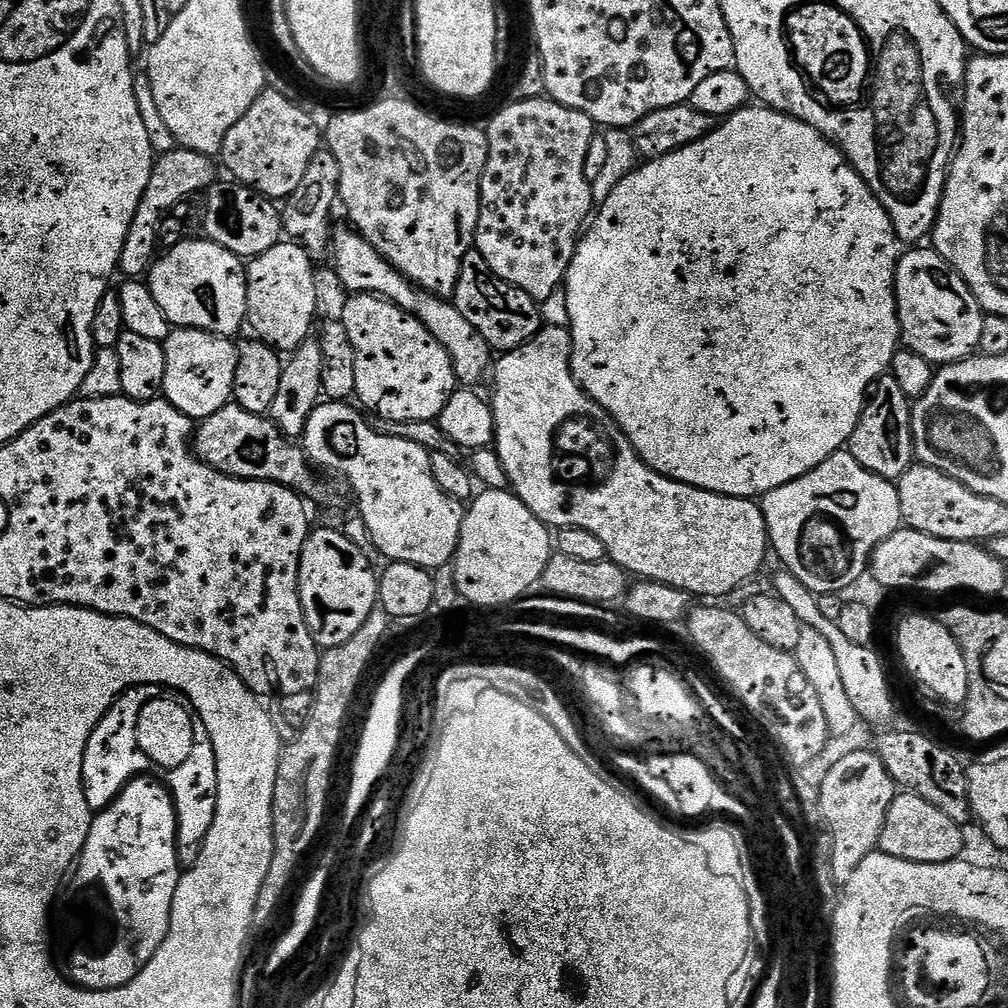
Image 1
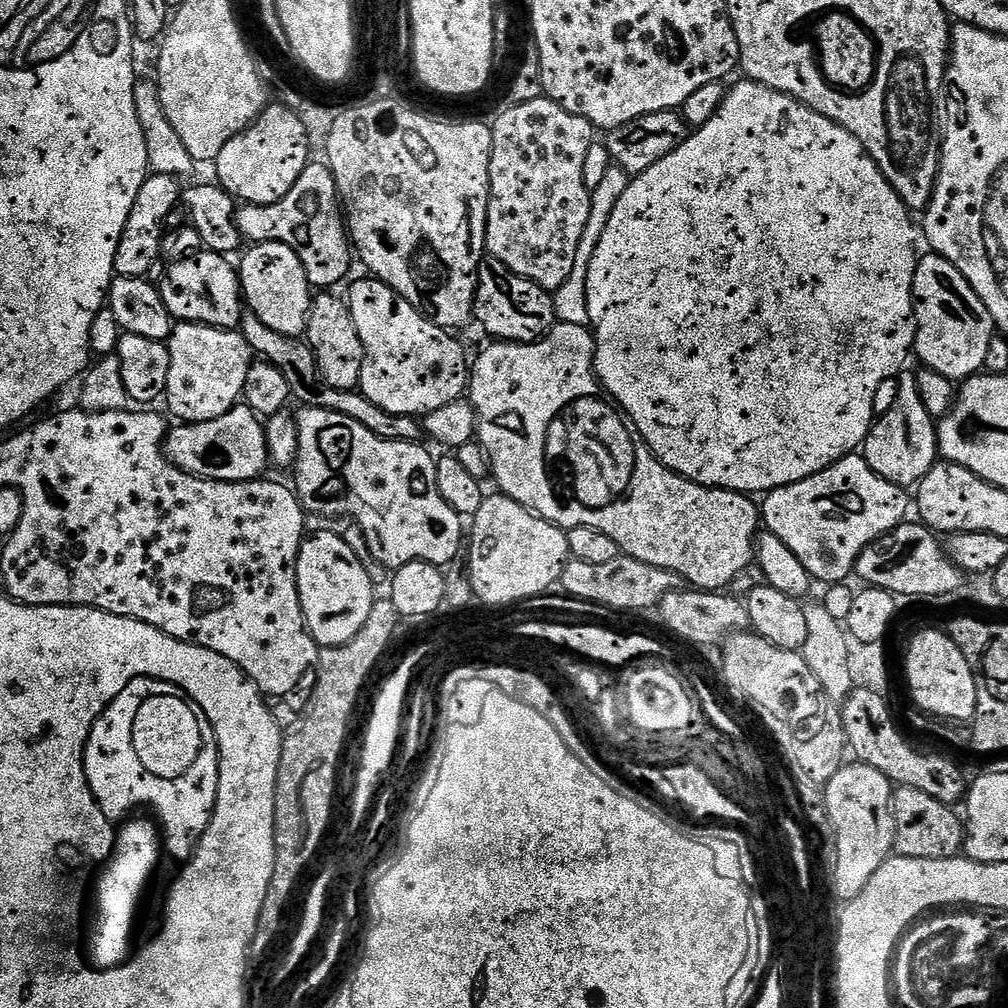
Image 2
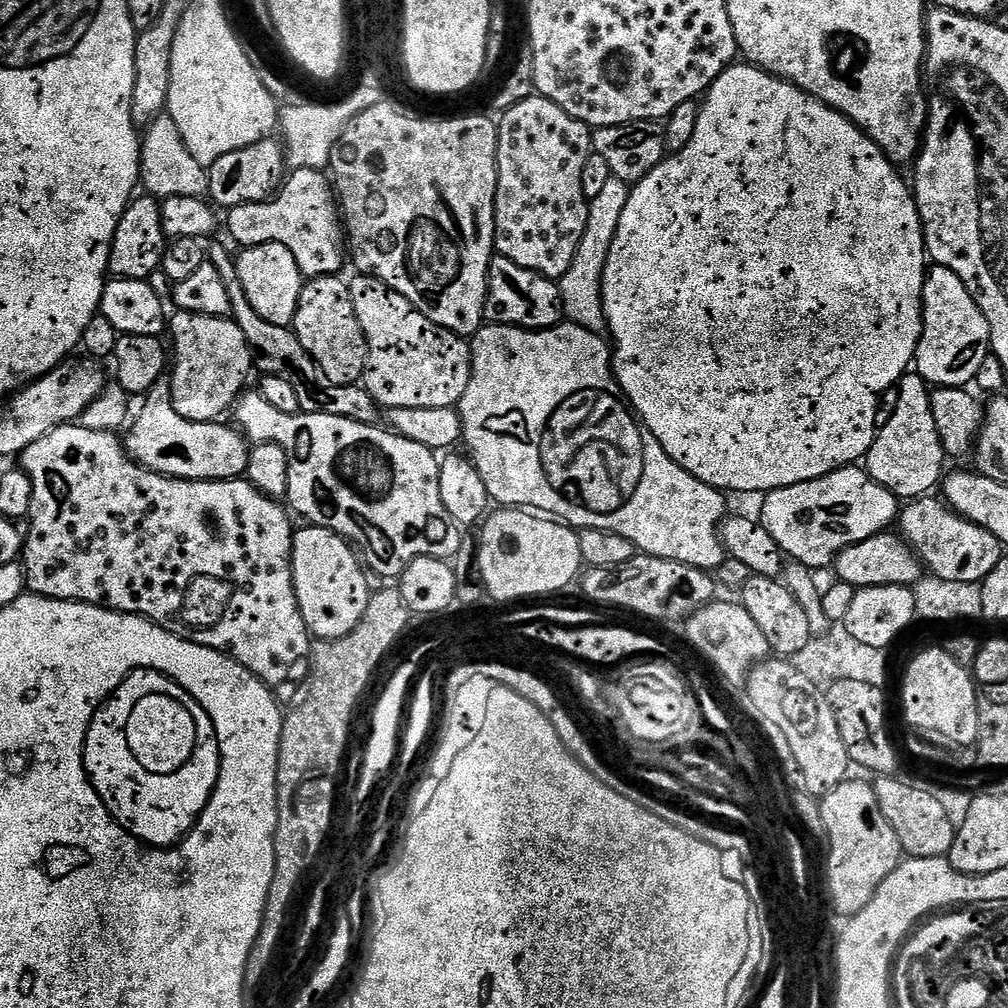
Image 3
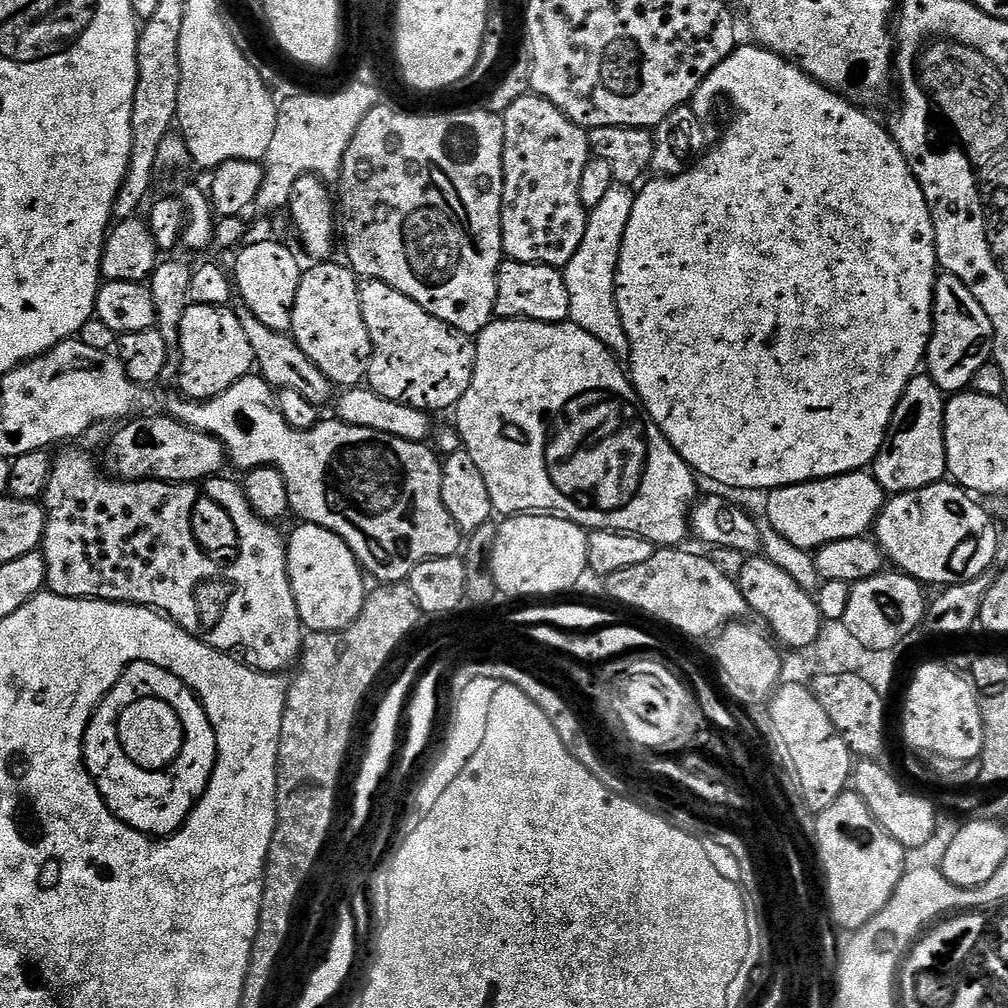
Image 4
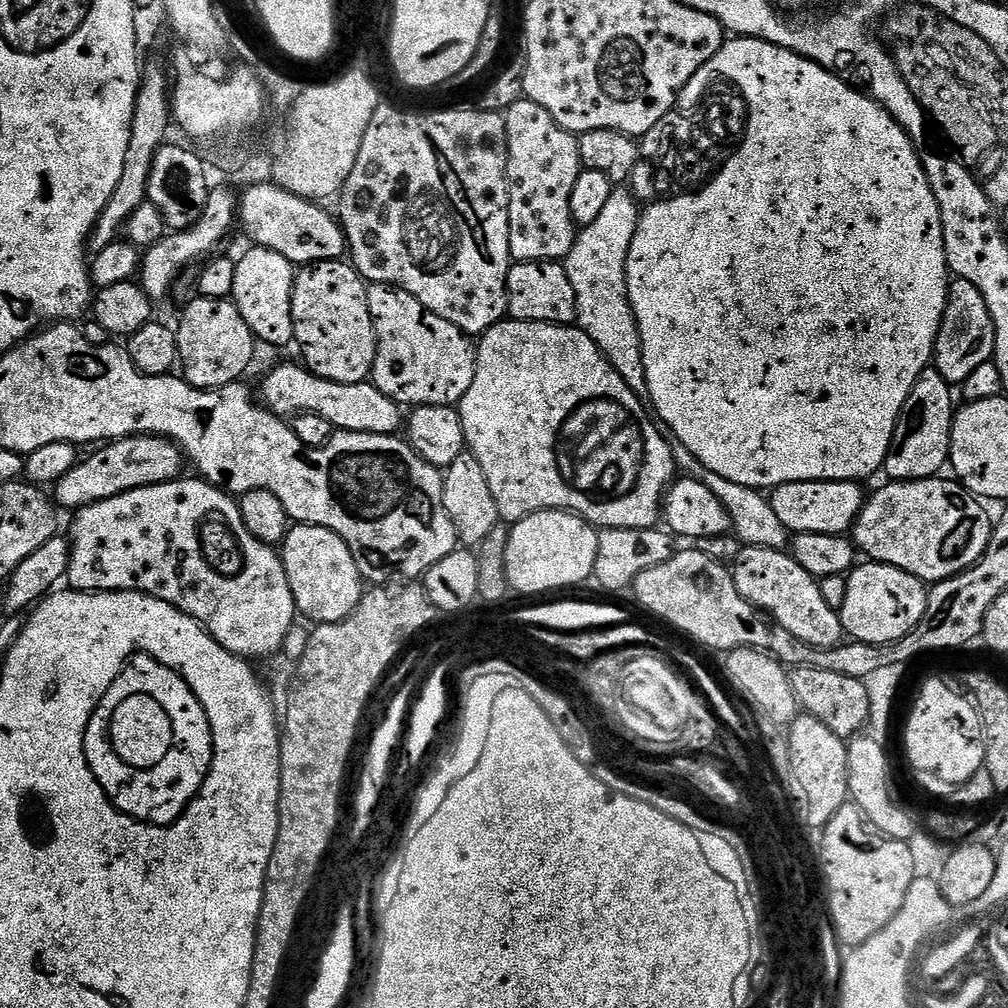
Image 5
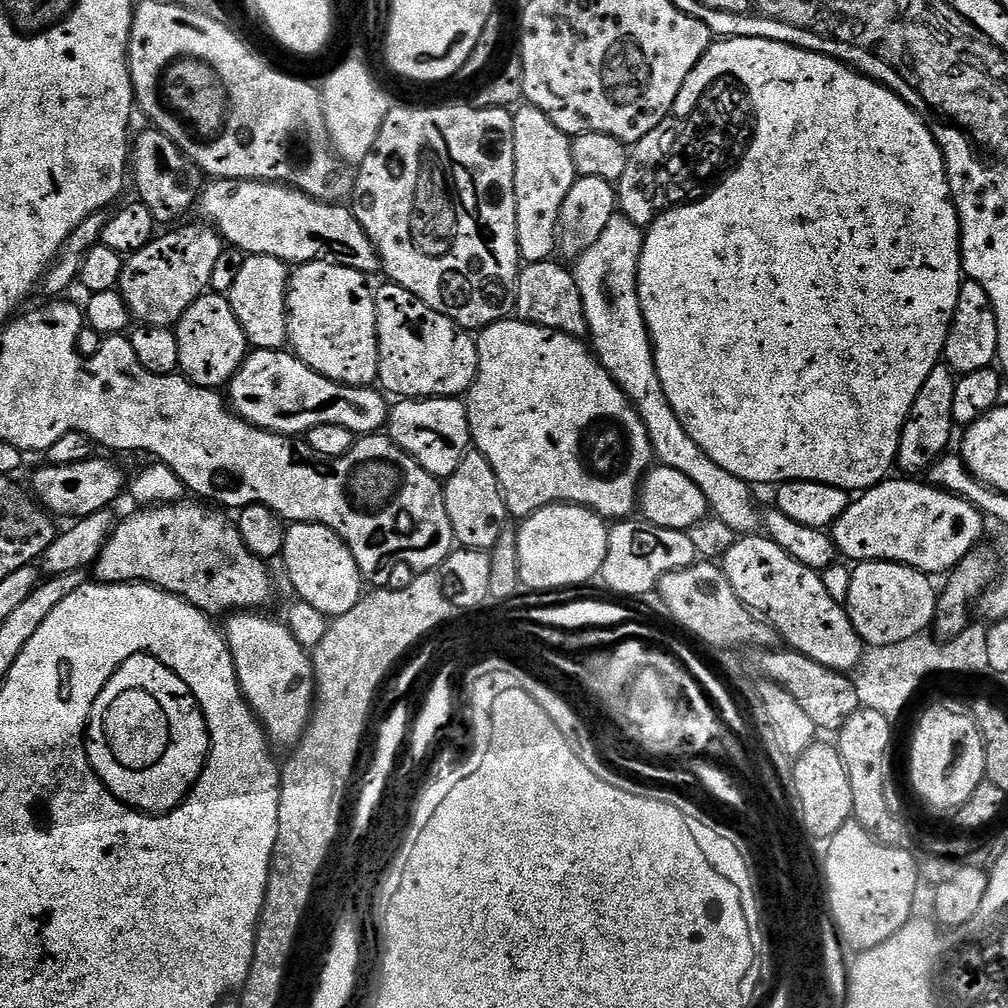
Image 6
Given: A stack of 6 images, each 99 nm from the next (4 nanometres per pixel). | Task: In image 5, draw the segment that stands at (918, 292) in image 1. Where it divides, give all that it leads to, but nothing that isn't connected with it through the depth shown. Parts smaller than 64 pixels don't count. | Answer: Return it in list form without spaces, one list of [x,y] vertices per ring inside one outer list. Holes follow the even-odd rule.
[[[953,279],[948,286],[948,301],[942,318],[940,333],[936,339],[934,367],[946,382],[953,386],[963,385],[976,367],[989,363],[996,354],[996,331],[990,318],[990,310],[982,294],[970,282]]]

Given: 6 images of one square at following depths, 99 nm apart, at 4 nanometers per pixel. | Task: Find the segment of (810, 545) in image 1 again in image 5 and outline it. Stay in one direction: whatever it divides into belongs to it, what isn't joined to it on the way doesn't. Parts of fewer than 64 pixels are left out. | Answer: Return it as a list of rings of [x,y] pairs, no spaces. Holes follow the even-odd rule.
[[[811,480],[810,482],[790,482],[771,489],[770,499],[774,506],[774,514],[778,514],[782,526],[788,528],[789,533],[805,532],[806,534],[838,534],[845,535],[856,523],[860,511],[864,508],[866,492],[855,480]]]

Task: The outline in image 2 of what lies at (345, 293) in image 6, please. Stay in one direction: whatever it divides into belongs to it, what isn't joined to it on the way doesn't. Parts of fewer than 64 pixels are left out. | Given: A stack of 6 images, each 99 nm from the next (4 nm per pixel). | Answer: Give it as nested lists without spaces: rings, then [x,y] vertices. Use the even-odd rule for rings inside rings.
[[[324,290],[313,299],[312,310],[308,314],[308,331],[306,343],[312,349],[312,359],[316,362],[316,371],[334,390],[347,392],[359,389],[362,378],[362,358],[364,347],[362,338],[358,338],[358,330],[354,326],[354,318],[350,314],[347,303],[340,300],[331,291]]]

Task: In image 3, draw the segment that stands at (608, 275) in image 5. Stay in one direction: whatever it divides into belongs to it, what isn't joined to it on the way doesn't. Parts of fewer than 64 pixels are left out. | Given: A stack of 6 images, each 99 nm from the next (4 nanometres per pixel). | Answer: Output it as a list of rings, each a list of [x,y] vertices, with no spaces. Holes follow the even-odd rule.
[[[613,178],[606,182],[606,187],[593,200],[588,202],[586,234],[582,234],[582,242],[578,242],[578,250],[574,254],[574,262],[570,262],[570,270],[566,270],[566,274],[558,281],[565,317],[571,323],[591,332],[604,334],[608,331],[608,319],[602,298],[602,278],[606,270],[606,258],[610,258],[614,234],[618,234],[618,222],[622,219],[622,210],[628,201],[629,191],[630,185],[625,180]]]

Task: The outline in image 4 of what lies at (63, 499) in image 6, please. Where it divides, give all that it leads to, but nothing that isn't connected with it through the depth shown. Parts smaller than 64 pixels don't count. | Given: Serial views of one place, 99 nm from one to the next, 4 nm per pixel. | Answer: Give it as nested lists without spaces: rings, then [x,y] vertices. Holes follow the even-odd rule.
[[[144,414],[132,418],[121,430],[113,431],[112,440],[103,449],[102,468],[107,475],[121,480],[167,480],[203,482],[215,477],[226,465],[224,444],[210,434],[188,428],[167,414]]]

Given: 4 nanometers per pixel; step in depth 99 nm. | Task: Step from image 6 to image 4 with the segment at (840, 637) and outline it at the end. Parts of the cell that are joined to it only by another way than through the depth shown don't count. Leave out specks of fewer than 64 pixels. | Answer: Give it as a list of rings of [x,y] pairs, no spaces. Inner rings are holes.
[[[763,554],[753,555],[742,567],[738,583],[742,598],[749,609],[753,613],[756,611],[769,624],[767,627],[771,635],[781,645],[789,644],[787,646],[789,649],[799,650],[808,648],[816,641],[820,633],[822,617],[813,593],[802,590],[802,586],[798,586],[798,582],[790,574],[786,574],[782,566],[774,566],[774,562],[770,562]]]

